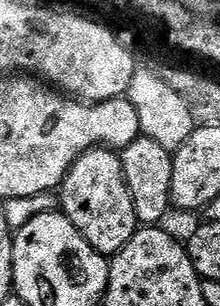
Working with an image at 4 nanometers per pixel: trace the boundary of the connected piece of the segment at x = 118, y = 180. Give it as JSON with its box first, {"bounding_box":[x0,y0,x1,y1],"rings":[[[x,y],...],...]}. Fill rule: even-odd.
{"bounding_box":[58,147,138,257],"rings":[[[94,147],[82,153],[60,184],[58,196],[59,210],[72,222],[74,229],[78,229],[78,233],[106,257],[118,254],[138,230],[134,201],[122,173],[122,161],[115,150]]]}

